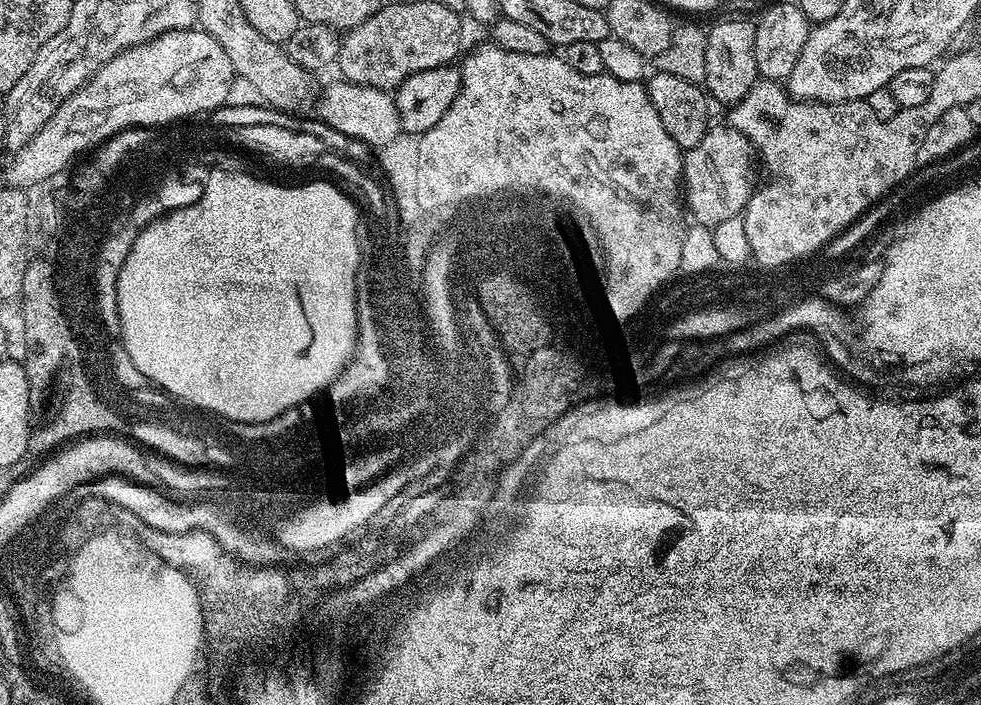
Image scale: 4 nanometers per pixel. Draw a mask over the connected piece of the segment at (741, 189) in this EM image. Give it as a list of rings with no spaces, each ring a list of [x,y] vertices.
[[[709,127],[702,142],[698,142],[698,146],[687,149],[683,153],[682,196],[686,201],[687,211],[690,216],[690,211],[692,211],[692,216],[696,219],[693,221],[697,225],[711,229],[726,222],[726,218],[740,216],[752,196],[754,185],[757,183],[756,168],[752,165],[752,156],[754,160],[752,144],[737,128],[723,127]]]

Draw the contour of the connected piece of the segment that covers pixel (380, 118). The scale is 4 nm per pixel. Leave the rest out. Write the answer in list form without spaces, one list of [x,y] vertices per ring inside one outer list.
[[[336,78],[333,84],[323,85],[318,96],[318,108],[320,104],[319,119],[330,125],[334,130],[342,134],[361,139],[380,150],[391,145],[396,135],[401,135],[402,129],[395,99],[389,93],[371,88],[370,86],[358,86],[346,79]]]

